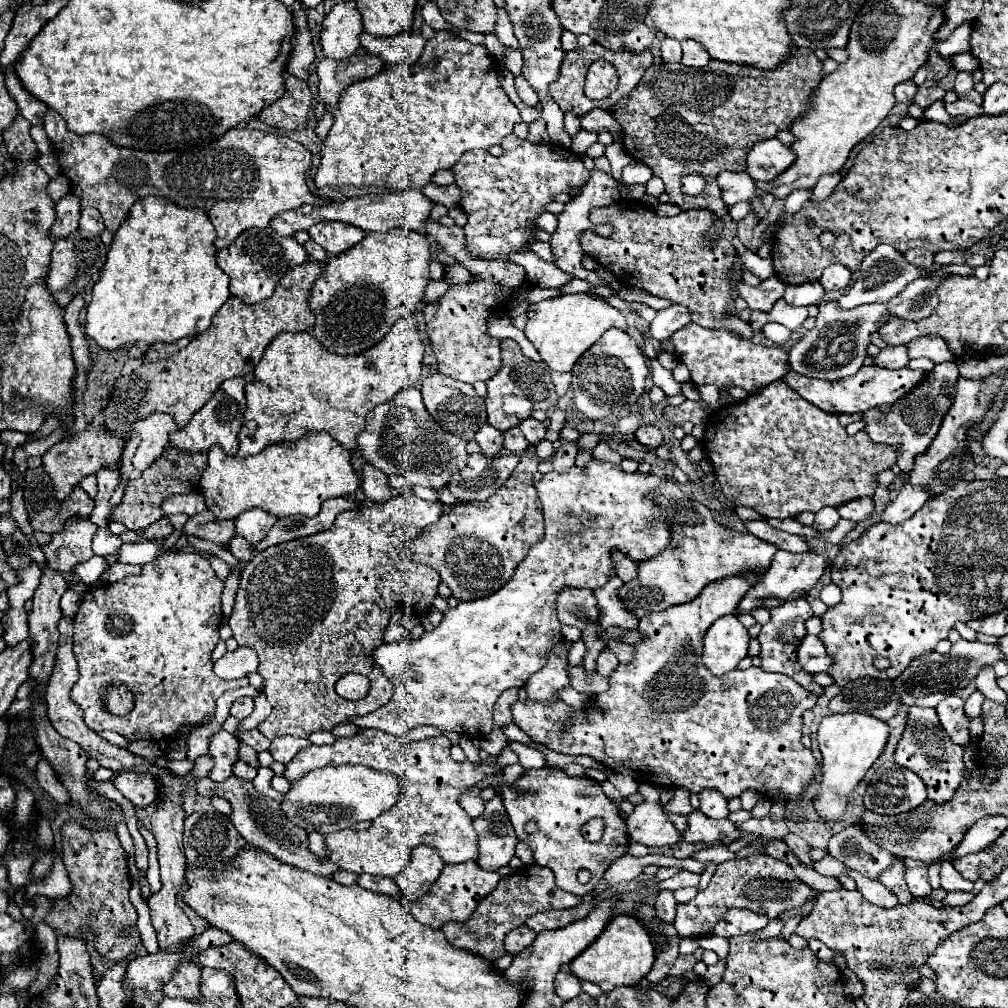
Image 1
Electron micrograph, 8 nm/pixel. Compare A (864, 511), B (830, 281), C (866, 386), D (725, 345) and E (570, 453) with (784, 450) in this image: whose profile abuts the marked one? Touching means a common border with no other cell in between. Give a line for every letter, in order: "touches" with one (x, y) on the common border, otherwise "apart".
A: touches (853, 499)
B: apart
C: touches (805, 399)
D: touches (765, 386)
E: apart

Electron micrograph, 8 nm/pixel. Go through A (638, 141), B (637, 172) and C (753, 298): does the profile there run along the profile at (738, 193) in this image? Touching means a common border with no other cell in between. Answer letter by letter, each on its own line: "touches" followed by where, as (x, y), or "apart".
A: touches (719, 186)
B: apart
C: apart

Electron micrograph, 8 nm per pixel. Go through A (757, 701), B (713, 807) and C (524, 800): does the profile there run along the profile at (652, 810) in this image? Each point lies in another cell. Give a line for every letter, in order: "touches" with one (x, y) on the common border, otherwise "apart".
A: touches (647, 782)
B: apart
C: touches (626, 829)

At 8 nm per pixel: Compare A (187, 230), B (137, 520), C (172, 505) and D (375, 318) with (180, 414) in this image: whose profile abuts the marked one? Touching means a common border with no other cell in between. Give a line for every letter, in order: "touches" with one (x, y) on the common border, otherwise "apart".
A: touches (212, 317)
B: apart
C: apart
D: touches (311, 296)

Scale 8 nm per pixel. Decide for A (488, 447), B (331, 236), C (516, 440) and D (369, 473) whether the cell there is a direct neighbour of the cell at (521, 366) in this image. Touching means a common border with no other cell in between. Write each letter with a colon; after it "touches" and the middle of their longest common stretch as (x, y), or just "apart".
A: touches (494, 427)
B: apart
C: touches (509, 428)
D: apart

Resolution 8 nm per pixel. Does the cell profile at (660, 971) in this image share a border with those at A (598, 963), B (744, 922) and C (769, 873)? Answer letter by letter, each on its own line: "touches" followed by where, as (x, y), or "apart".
A: touches (650, 940)
B: apart
C: touches (676, 929)

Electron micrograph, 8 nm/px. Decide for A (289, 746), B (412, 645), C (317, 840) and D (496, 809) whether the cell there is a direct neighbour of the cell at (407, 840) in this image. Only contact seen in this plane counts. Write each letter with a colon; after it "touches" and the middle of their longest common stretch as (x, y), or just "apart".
A: touches (297, 753)
B: touches (382, 731)
C: touches (327, 847)
D: touches (476, 839)

